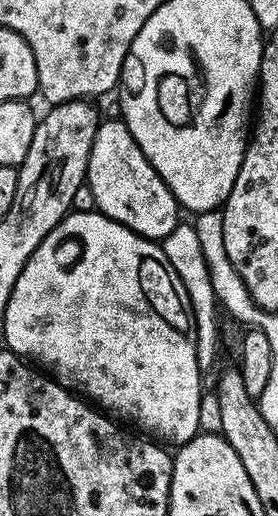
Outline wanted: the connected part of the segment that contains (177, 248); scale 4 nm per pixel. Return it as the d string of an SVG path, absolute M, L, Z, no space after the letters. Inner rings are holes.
M180 221L173 229L173 233L169 233L161 240L161 246L165 257L169 257L169 265L173 265L173 269L177 269L177 277L181 277L181 281L185 285L185 293L189 293L195 348L197 349L197 365L200 372L207 373L207 370L214 365L215 354L219 351L219 323L215 320L217 302L209 270L206 269L205 257L202 256L197 229L190 222Z

